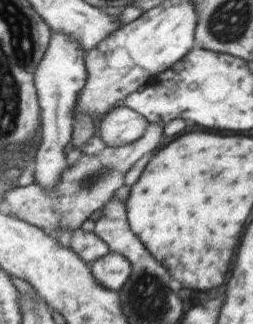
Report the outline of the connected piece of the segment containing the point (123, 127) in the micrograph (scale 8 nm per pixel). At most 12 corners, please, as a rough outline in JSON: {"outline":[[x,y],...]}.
{"outline":[[123,104],[96,122],[113,148],[139,140],[150,124]]}

